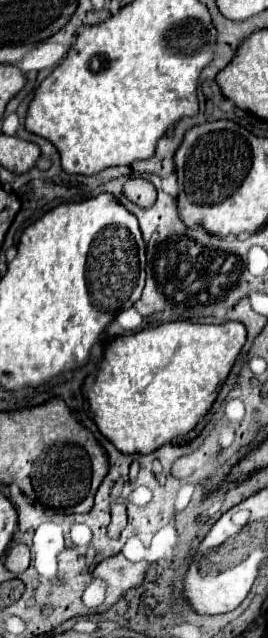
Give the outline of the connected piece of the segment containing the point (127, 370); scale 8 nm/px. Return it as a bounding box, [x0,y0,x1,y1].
[84,321,246,453]

